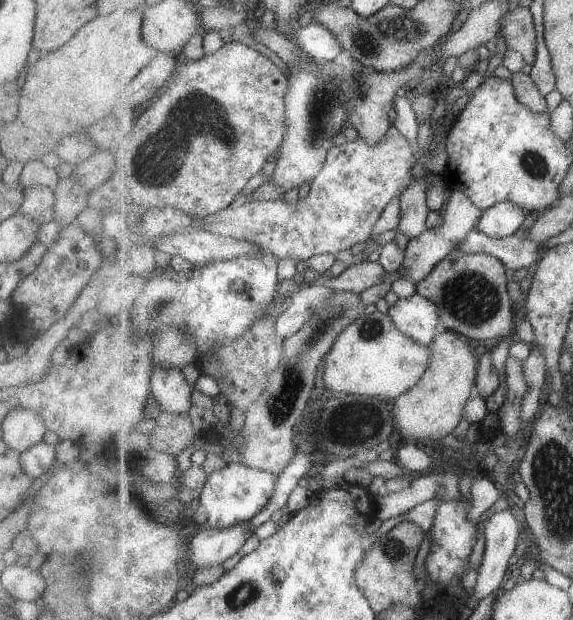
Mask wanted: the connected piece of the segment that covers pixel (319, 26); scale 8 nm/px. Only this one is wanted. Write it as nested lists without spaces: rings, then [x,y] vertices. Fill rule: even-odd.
[[[314,21],[296,31],[296,42],[306,54],[315,57],[318,62],[332,62],[344,48],[338,42],[338,36],[324,26],[322,22]]]

